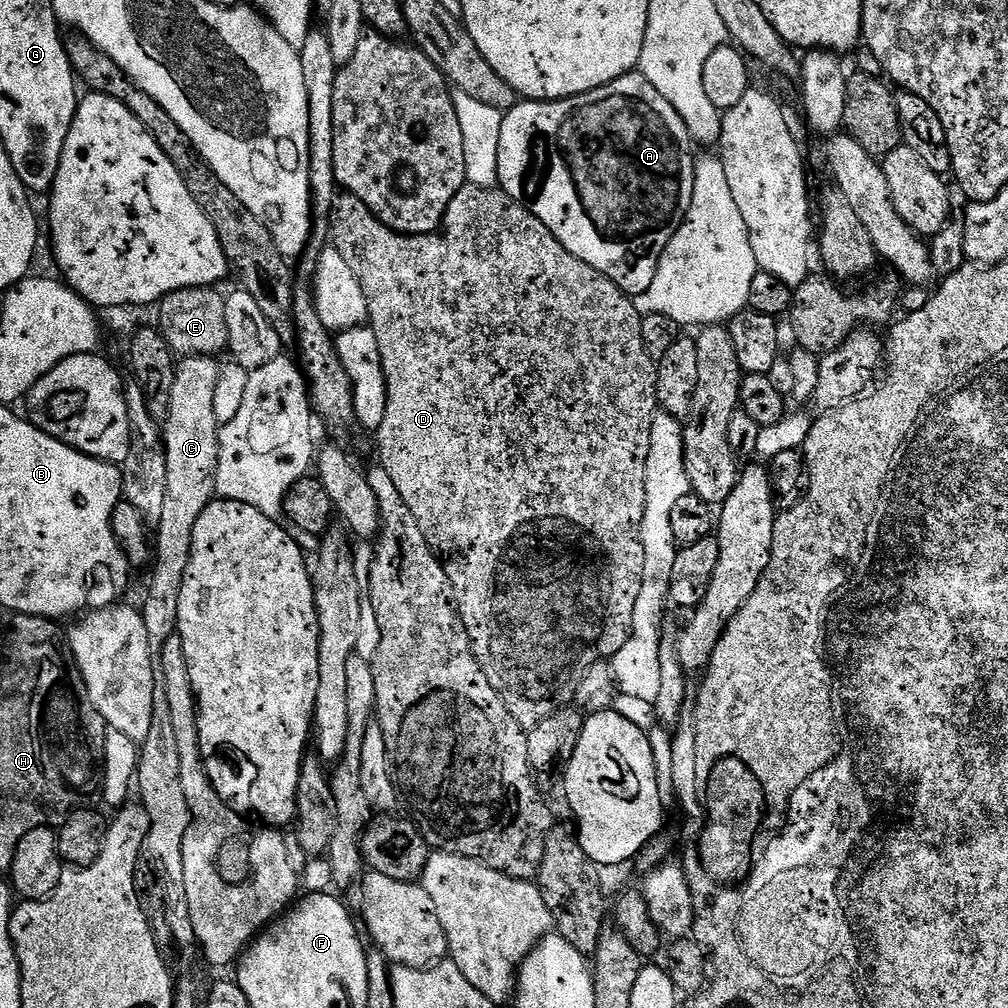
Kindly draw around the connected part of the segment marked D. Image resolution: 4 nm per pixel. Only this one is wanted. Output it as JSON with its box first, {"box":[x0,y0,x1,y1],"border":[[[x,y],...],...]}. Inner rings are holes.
{"box":[330,186,658,730],"border":[[[466,186],[450,202],[446,219],[442,224],[442,231],[439,234],[426,236],[410,236],[402,232],[395,232],[387,228],[382,221],[377,220],[376,215],[369,210],[366,202],[347,194],[337,195],[336,203],[332,206],[330,217],[330,244],[346,258],[350,270],[362,282],[362,290],[368,299],[368,318],[372,333],[378,338],[378,346],[384,363],[386,374],[386,418],[382,418],[382,426],[374,434],[376,448],[380,451],[379,467],[390,474],[394,481],[394,487],[398,494],[402,494],[402,502],[410,506],[410,514],[418,518],[418,530],[426,538],[426,542],[432,547],[433,552],[443,557],[442,563],[446,574],[452,583],[452,590],[457,608],[460,609],[460,617],[464,623],[464,629],[468,631],[468,637],[472,643],[472,653],[476,656],[480,668],[486,674],[490,686],[502,698],[506,710],[516,719],[525,730],[538,726],[550,714],[554,714],[559,708],[569,707],[576,699],[578,682],[582,682],[582,674],[590,670],[600,660],[611,661],[618,654],[622,646],[625,646],[632,634],[632,623],[634,622],[634,604],[638,599],[638,592],[643,582],[643,550],[642,550],[642,518],[646,514],[646,458],[650,458],[650,430],[658,411],[656,403],[656,365],[657,361],[646,354],[646,342],[642,342],[642,317],[636,309],[633,297],[622,291],[610,278],[606,278],[594,266],[582,262],[582,258],[574,258],[554,234],[550,234],[547,226],[533,214],[529,208],[512,200],[499,187],[495,188],[473,188]]]}

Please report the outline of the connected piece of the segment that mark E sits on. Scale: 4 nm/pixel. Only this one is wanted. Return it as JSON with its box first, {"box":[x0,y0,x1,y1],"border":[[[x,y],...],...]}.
{"box":[159,288,229,356],"border":[[[187,288],[174,291],[159,303],[160,324],[164,340],[172,348],[175,355],[211,356],[228,348],[229,336],[226,323],[225,295],[216,288]]]}

